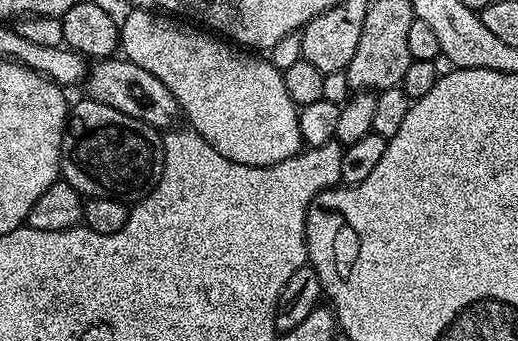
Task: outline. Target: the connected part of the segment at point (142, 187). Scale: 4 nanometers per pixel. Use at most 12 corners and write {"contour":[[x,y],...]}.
{"contour":[[105,103],[70,106],[62,180],[89,197],[145,199],[160,130]]}

